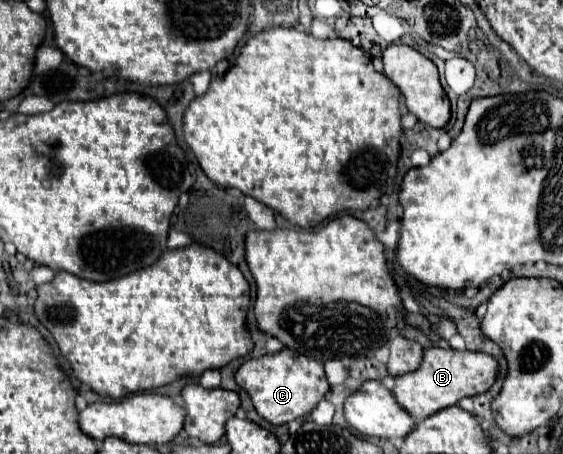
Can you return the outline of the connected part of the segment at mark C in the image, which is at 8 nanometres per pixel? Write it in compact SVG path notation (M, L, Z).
M289 348L247 360L235 372L235 382L249 394L257 414L271 424L287 424L307 416L329 392L323 364L305 354L291 352Z

